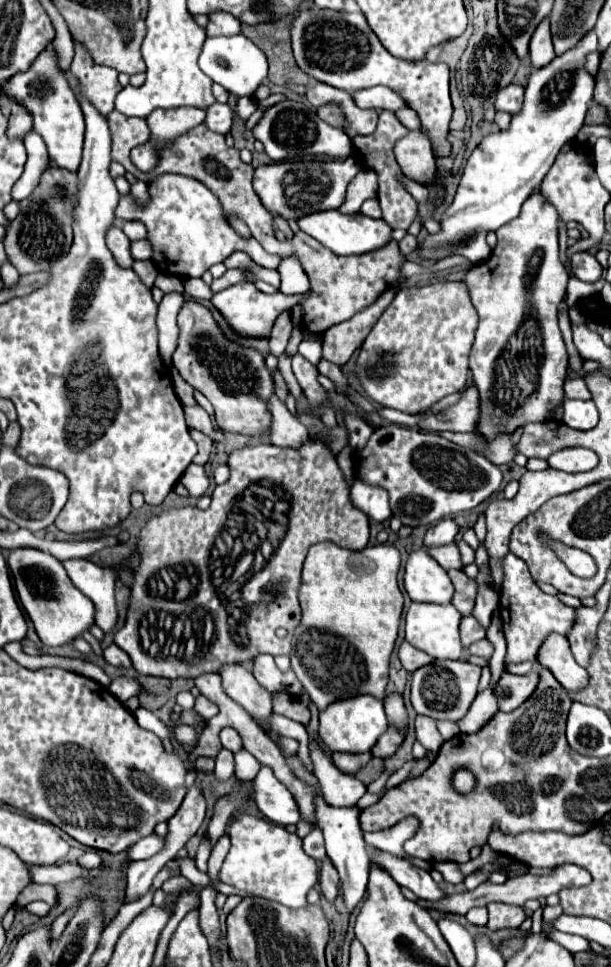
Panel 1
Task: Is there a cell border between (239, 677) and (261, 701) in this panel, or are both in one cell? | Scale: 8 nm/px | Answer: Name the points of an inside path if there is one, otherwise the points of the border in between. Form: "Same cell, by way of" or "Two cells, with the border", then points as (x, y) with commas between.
Same cell, by way of (250, 690)

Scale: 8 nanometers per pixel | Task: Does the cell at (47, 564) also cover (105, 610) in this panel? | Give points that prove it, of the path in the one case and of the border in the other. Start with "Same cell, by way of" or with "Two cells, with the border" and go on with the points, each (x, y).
Two cells, with the border (62, 562), (69, 579), (71, 579), (71, 583), (95, 605), (95, 624)

